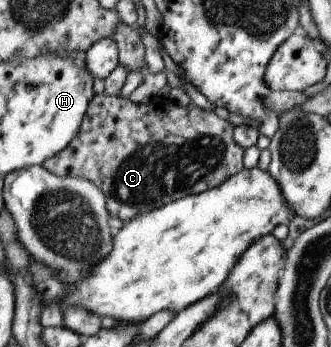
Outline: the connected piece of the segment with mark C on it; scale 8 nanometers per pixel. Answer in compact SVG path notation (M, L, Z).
M94 95L77 136L42 165L60 177L91 180L105 194L110 217L119 218L125 223L184 196L219 186L230 176L241 172L244 169L244 149L233 140L233 129L233 124L228 120L193 104L182 107L171 100L163 105L153 102L141 104L121 95Z

